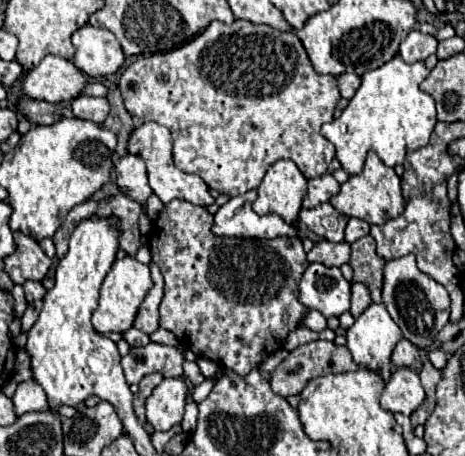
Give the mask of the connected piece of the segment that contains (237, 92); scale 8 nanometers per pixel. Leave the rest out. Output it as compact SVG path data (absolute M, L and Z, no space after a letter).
M214 20L202 34L182 48L138 56L120 76L118 88L126 110L136 120L152 120L166 126L172 134L172 158L176 168L198 174L208 188L230 198L258 188L264 174L276 160L292 160L310 180L326 174L334 158L334 146L320 134L324 122L332 122L332 114L340 100L334 76L318 74L294 32L282 32L272 26L252 26L246 20L234 20L226 26Z

